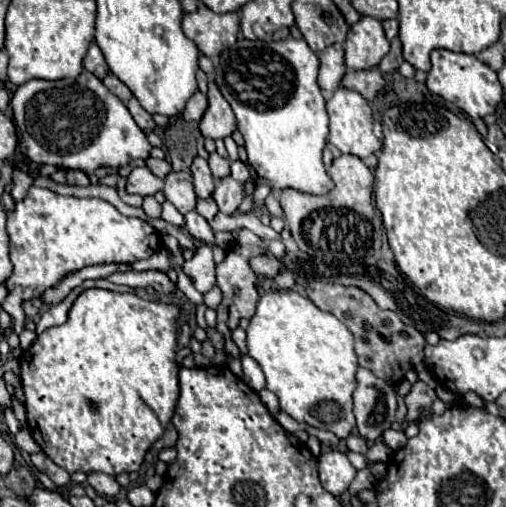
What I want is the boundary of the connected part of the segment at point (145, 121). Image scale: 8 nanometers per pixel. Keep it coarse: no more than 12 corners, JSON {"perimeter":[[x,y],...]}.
{"perimeter":[[135,97],[129,99],[127,109],[143,131],[153,131],[149,115]]}

